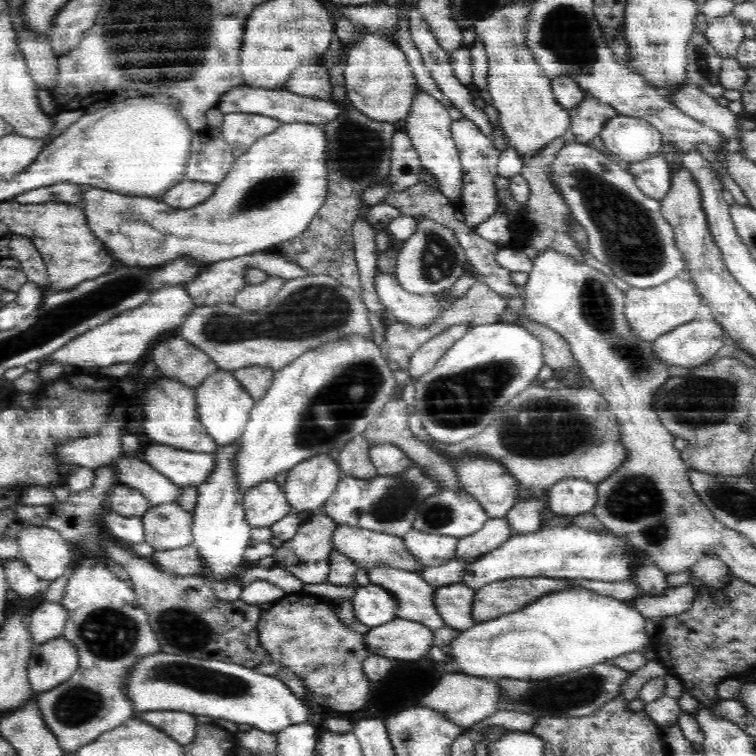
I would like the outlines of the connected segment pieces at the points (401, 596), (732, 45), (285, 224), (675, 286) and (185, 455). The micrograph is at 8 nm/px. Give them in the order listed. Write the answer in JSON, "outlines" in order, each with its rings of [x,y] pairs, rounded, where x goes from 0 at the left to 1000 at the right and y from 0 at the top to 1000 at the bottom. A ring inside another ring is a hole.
{"outlines":[[[[491,747],[481,753],[485,759],[485,767],[489,767],[491,772],[503,774],[521,790],[522,815],[525,817],[556,823],[571,833],[590,829],[590,824],[587,824],[585,815],[579,811],[579,806],[574,802],[574,783],[578,776],[558,767],[553,757],[529,754],[526,750],[515,747]]],[[[970,19],[938,25],[931,44],[939,58],[958,78],[974,78],[976,61],[987,50],[984,34]]],[[[402,161],[373,163],[361,176],[353,177],[335,192],[331,192],[329,197],[311,212],[311,218],[298,238],[286,245],[286,251],[283,251],[280,261],[254,275],[230,275],[225,274],[225,270],[220,270],[218,265],[209,265],[209,262],[188,258],[161,258],[119,246],[111,250],[106,275],[111,280],[114,292],[118,295],[119,306],[128,312],[128,317],[138,323],[144,336],[153,343],[155,349],[172,351],[173,354],[190,354],[193,357],[217,354],[220,349],[225,349],[225,347],[230,347],[235,341],[247,341],[253,349],[280,349],[296,343],[319,340],[320,337],[341,335],[343,332],[349,333],[373,320],[394,313],[394,310],[406,304],[406,300],[411,296],[410,294],[421,284],[429,265],[433,262],[431,181],[427,168],[421,169],[419,165]]],[[[905,362],[862,381],[835,380],[825,388],[828,422],[839,440],[847,443],[854,452],[864,452],[892,433],[918,423],[923,409],[931,402],[922,378],[913,368],[906,368]]],[[[197,586],[189,598],[198,616],[237,643],[265,643],[279,627],[286,604],[286,598],[254,599],[208,586]]]]}

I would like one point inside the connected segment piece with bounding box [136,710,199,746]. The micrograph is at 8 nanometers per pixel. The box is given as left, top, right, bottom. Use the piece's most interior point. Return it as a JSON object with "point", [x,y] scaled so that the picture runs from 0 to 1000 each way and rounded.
{"point":[243,960]}

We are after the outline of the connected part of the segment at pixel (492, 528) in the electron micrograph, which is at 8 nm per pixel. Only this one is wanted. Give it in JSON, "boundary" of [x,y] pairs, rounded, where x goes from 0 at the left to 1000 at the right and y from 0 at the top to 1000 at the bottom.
{"boundary":[[[647,684],[632,704],[607,710],[603,735],[615,742],[626,742],[635,734],[643,733],[644,729],[664,722],[664,717],[669,717],[677,708],[677,704],[673,704],[669,684]]]}

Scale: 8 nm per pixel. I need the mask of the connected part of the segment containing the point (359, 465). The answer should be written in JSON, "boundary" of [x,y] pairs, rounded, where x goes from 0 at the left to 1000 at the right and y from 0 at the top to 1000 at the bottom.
{"boundary":[[[480,573],[472,574],[458,587],[448,604],[448,616],[452,628],[460,628],[475,634],[492,635],[503,630],[499,618],[493,615],[489,606],[491,590],[484,585]]]}

